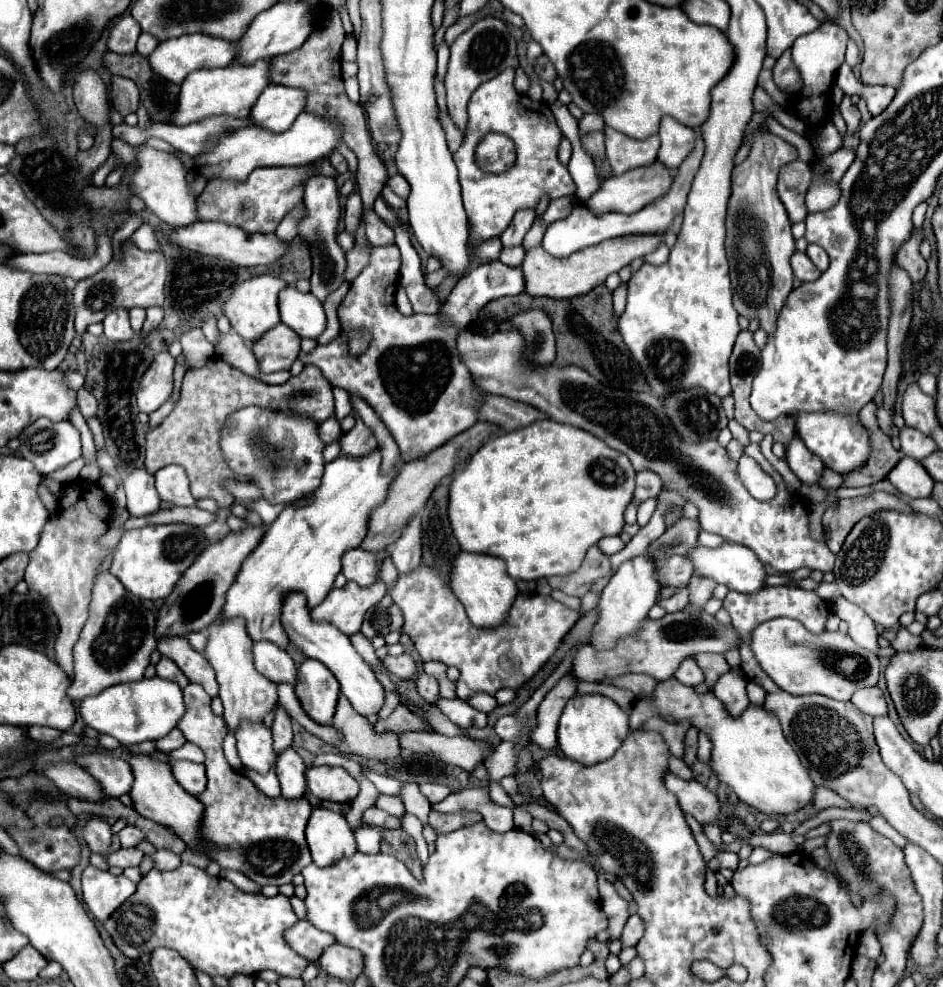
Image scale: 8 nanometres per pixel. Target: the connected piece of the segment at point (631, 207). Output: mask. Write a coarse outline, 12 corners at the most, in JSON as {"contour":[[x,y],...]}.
{"contour":[[655,161],[609,175],[583,203],[635,213],[667,193],[677,171]]}

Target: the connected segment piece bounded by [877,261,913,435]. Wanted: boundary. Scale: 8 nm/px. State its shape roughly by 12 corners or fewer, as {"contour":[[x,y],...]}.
{"contour":[[895,261],[889,271],[889,363],[879,427],[889,435],[901,357],[911,323],[913,283]]}

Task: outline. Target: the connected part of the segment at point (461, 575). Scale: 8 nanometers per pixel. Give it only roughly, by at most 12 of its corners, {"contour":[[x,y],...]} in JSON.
{"contour":[[501,557],[451,561],[451,589],[475,627],[503,623],[517,595]]}

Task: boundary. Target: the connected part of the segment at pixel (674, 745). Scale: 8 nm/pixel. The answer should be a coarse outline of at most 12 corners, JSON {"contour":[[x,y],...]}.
{"contour":[[651,717],[641,729],[661,729],[669,751],[683,759],[687,719],[673,725]]}

